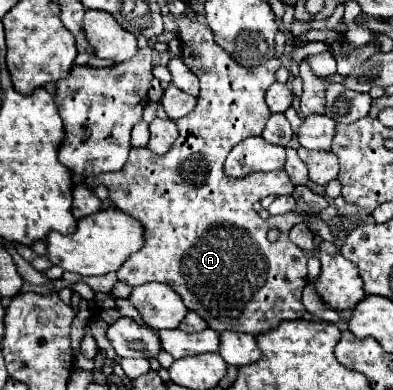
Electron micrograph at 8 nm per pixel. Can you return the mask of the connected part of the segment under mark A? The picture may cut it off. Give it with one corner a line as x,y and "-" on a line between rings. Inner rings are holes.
188,17
176,19
178,37
182,43
182,59
186,67
200,79
200,95
194,111
178,121
178,139
172,143
166,155
154,155
146,147
132,147
128,163
116,173
104,173
96,177
86,177
84,183
90,189
104,185
108,189
108,199
114,207
134,217
144,227
144,247
130,255
126,263
122,263
120,271
116,271
118,279
128,283
130,287
160,281
174,287
174,291
182,297
184,305
196,311
202,319
206,319
208,327
214,331
240,331
258,335
280,321
302,319
306,309
302,305
302,289
306,287
308,271
306,271
306,253
300,251
290,239
288,231
304,221
305,213
299,206
284,215
270,216
262,219
254,209
268,195
292,195
294,185
286,171
270,171
270,173
252,173
242,179
230,179
224,175
222,165
228,157
230,149
248,137
262,135
262,129
270,117
266,105
266,91
274,83
274,73
280,67
278,57
262,63
260,67
246,69
238,65
216,41
212,39
212,31
208,25
192,23
-
278,229
280,237
276,241
268,241
268,231

